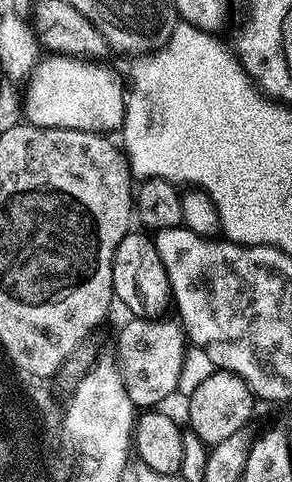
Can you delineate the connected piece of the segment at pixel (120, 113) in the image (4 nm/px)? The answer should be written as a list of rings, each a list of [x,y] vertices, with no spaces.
[[[50,56],[37,65],[31,79],[32,94],[23,95],[23,113],[34,126],[89,130],[103,135],[104,130],[119,131],[124,124],[124,86],[96,64],[75,57]]]

